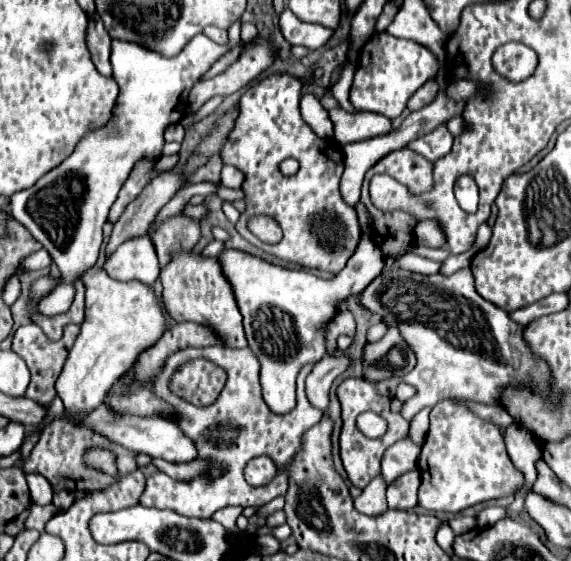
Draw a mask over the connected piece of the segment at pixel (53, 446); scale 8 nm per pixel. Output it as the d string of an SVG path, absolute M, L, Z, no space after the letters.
M57 419L48 424L40 434L38 444L32 448L30 456L24 460L22 464L22 470L26 474L30 472L36 472L36 474L42 474L50 486L52 486L52 492L58 494L60 490L68 490L68 492L86 492L86 490L104 490L108 486L112 486L118 478L112 478L112 476L104 476L92 468L88 468L82 460L82 454L88 446L104 446L104 448L110 448L118 454L118 476L126 476L130 472L134 472L138 466L136 466L136 456L138 452L134 450L128 450L112 440L108 440L106 436L94 432L92 428L88 426L74 426L70 422L64 419Z

